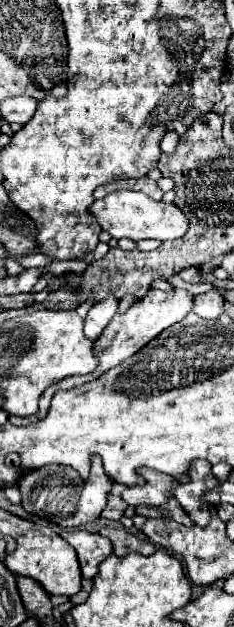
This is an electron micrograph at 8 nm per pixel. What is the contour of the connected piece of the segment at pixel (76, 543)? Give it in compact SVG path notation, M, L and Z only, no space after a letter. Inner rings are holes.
M64 531L62 537L76 549L84 579L92 579L98 573L98 565L112 553L112 543L98 533Z

